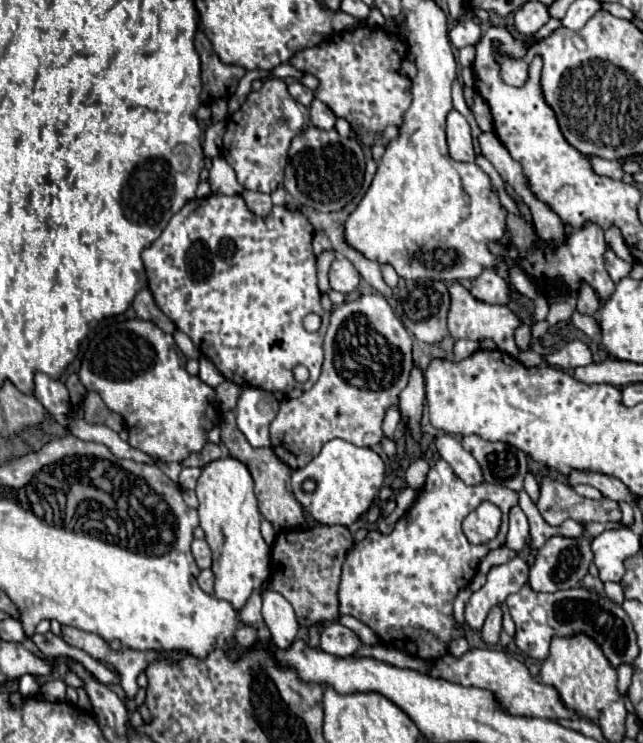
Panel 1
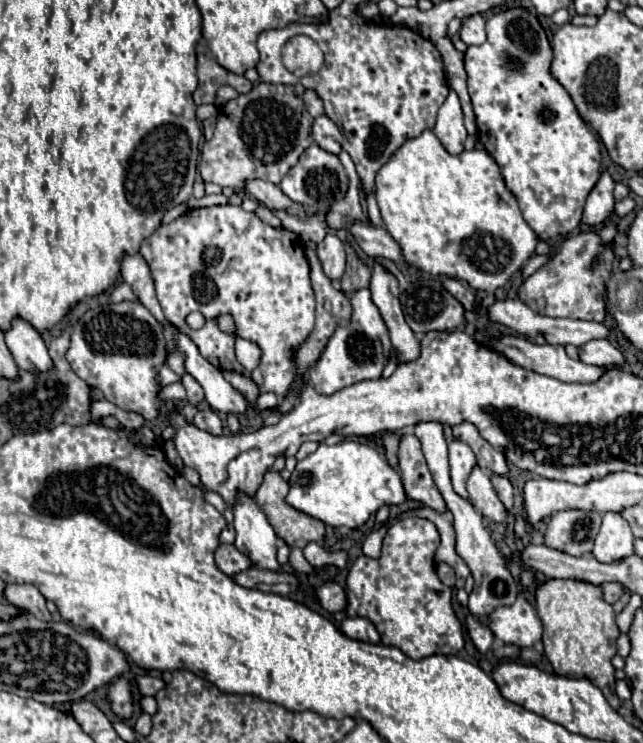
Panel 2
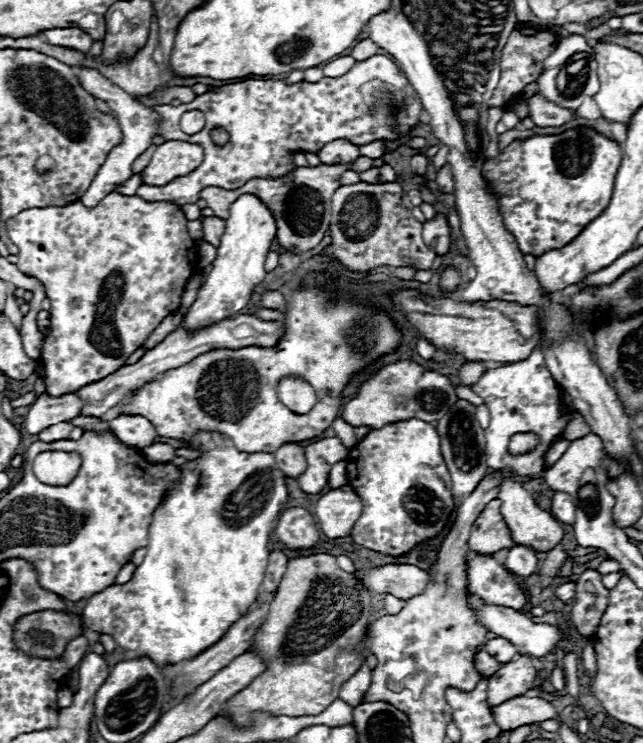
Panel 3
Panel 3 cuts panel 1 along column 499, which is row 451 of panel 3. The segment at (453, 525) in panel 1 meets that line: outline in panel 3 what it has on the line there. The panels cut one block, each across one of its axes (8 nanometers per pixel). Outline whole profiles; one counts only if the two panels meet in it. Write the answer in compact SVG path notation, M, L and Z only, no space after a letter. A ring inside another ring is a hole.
M534 348L526 360L518 360L512 364L504 364L498 368L486 370L476 384L470 386L488 406L490 410L490 426L484 430L486 438L486 464L490 468L508 468L514 476L528 476L536 480L544 474L544 456L548 448L562 438L572 410L562 402L562 388L552 378L544 364L544 356L540 348ZM518 432L536 432L542 436L542 444L536 450L520 456L508 454L508 440Z

